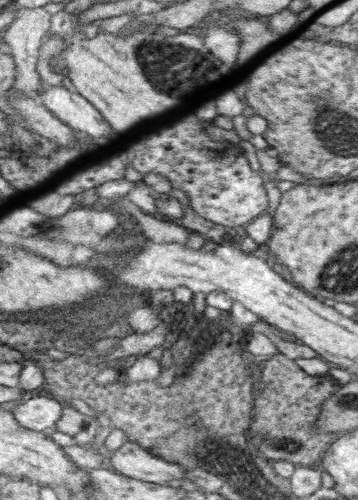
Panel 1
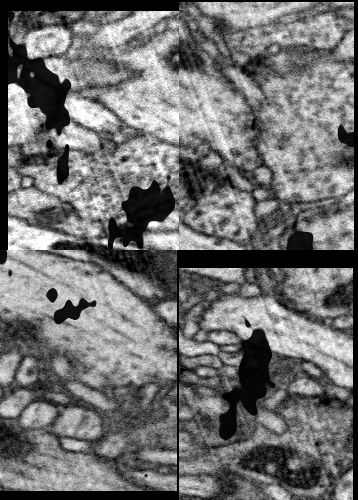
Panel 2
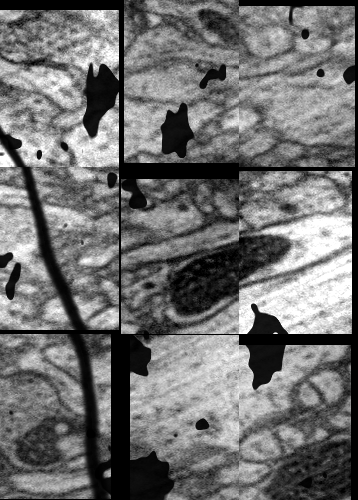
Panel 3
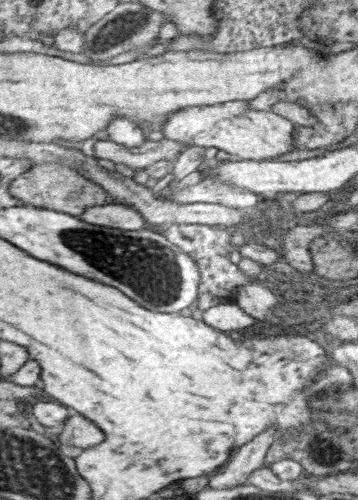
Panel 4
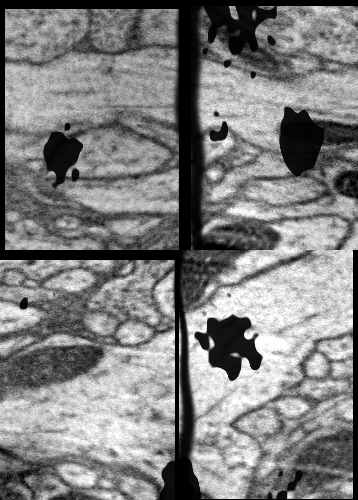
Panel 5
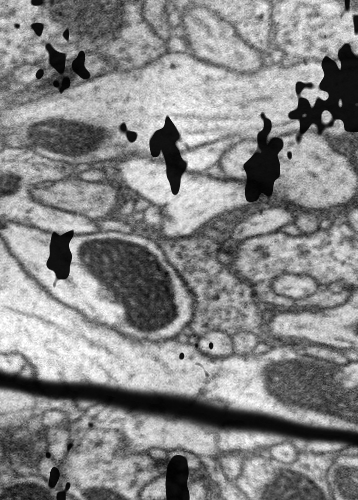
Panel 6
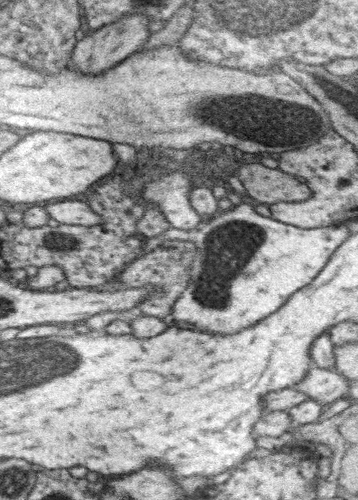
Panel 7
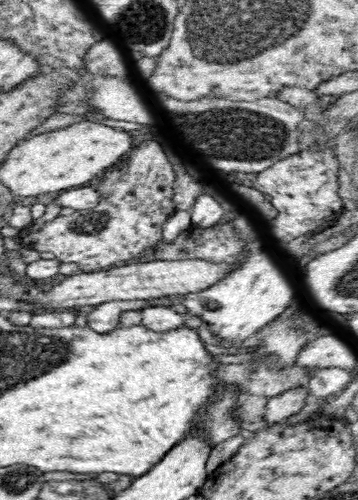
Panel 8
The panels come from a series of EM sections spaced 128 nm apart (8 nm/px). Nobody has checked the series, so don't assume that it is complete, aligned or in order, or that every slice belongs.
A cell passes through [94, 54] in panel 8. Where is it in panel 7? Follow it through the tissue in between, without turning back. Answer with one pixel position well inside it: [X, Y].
[102, 49]

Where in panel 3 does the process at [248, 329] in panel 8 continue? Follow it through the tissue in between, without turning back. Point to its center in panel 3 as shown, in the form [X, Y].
[197, 286]

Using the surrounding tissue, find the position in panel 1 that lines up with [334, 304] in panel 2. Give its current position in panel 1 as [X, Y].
[330, 280]

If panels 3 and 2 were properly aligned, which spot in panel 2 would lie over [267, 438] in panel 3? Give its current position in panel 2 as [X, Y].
[70, 412]

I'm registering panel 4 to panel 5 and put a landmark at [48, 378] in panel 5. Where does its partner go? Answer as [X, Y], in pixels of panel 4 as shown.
[307, 375]

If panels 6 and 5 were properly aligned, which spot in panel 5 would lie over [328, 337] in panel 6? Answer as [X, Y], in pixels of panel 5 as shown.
[19, 325]

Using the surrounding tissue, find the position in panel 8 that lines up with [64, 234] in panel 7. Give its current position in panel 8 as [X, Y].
[82, 217]

